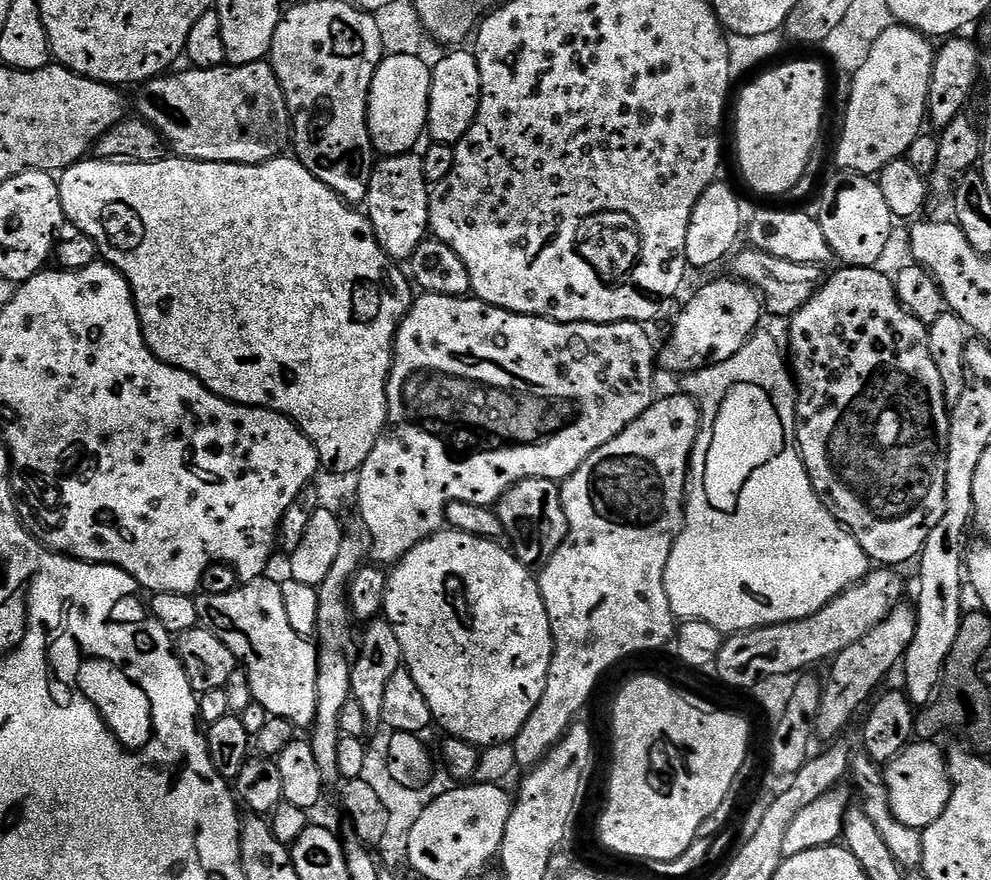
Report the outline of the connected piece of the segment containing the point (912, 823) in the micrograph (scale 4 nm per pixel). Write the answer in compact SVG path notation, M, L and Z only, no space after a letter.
M920 740L903 748L888 764L883 765L884 781L888 787L888 801L890 810L902 826L923 830L930 827L942 816L942 810L946 810L946 802L950 802L952 793L952 779L948 773L948 757L945 749L940 749L932 740Z

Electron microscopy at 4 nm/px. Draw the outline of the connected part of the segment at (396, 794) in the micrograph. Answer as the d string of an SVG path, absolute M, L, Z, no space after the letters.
M383 726L377 728L376 738L368 744L366 766L362 766L360 779L366 782L366 786L372 787L378 793L382 806L386 806L386 834L382 841L382 849L384 848L386 855L403 861L408 851L408 835L410 830L414 830L414 822L418 822L422 810L426 810L426 806L430 802L434 802L437 795L446 794L454 787L454 781L447 774L437 775L434 780L436 789L432 789L432 786L411 788L410 786L402 786L402 782L394 782L394 774L390 774L390 766L388 765L388 751L390 750L390 738L393 731Z

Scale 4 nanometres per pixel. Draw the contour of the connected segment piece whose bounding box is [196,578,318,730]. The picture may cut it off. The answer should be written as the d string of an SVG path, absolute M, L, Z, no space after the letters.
M261 578L241 583L233 592L220 592L217 596L196 596L199 627L210 630L234 654L234 658L250 678L252 699L267 710L269 716L289 720L297 729L311 729L316 717L316 691L318 690L317 645L309 637L294 634L286 618L282 590L274 579Z

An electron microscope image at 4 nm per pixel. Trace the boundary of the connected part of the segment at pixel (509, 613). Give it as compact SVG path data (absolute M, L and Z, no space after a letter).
M441 530L435 536L426 538L414 550L406 553L401 560L396 561L388 572L388 585L384 599L383 615L392 625L394 634L398 634L398 646L402 646L404 655L402 664L418 682L418 690L426 698L432 711L432 719L437 725L448 731L449 737L464 740L467 744L474 744L481 749L491 744L506 744L515 741L518 730L526 726L526 718L534 714L534 706L542 698L542 690L546 690L546 678L552 661L552 631L550 618L546 614L546 606L542 602L542 594L537 577L507 547L504 548L496 540L483 540L480 536L471 536L465 532L455 530Z

